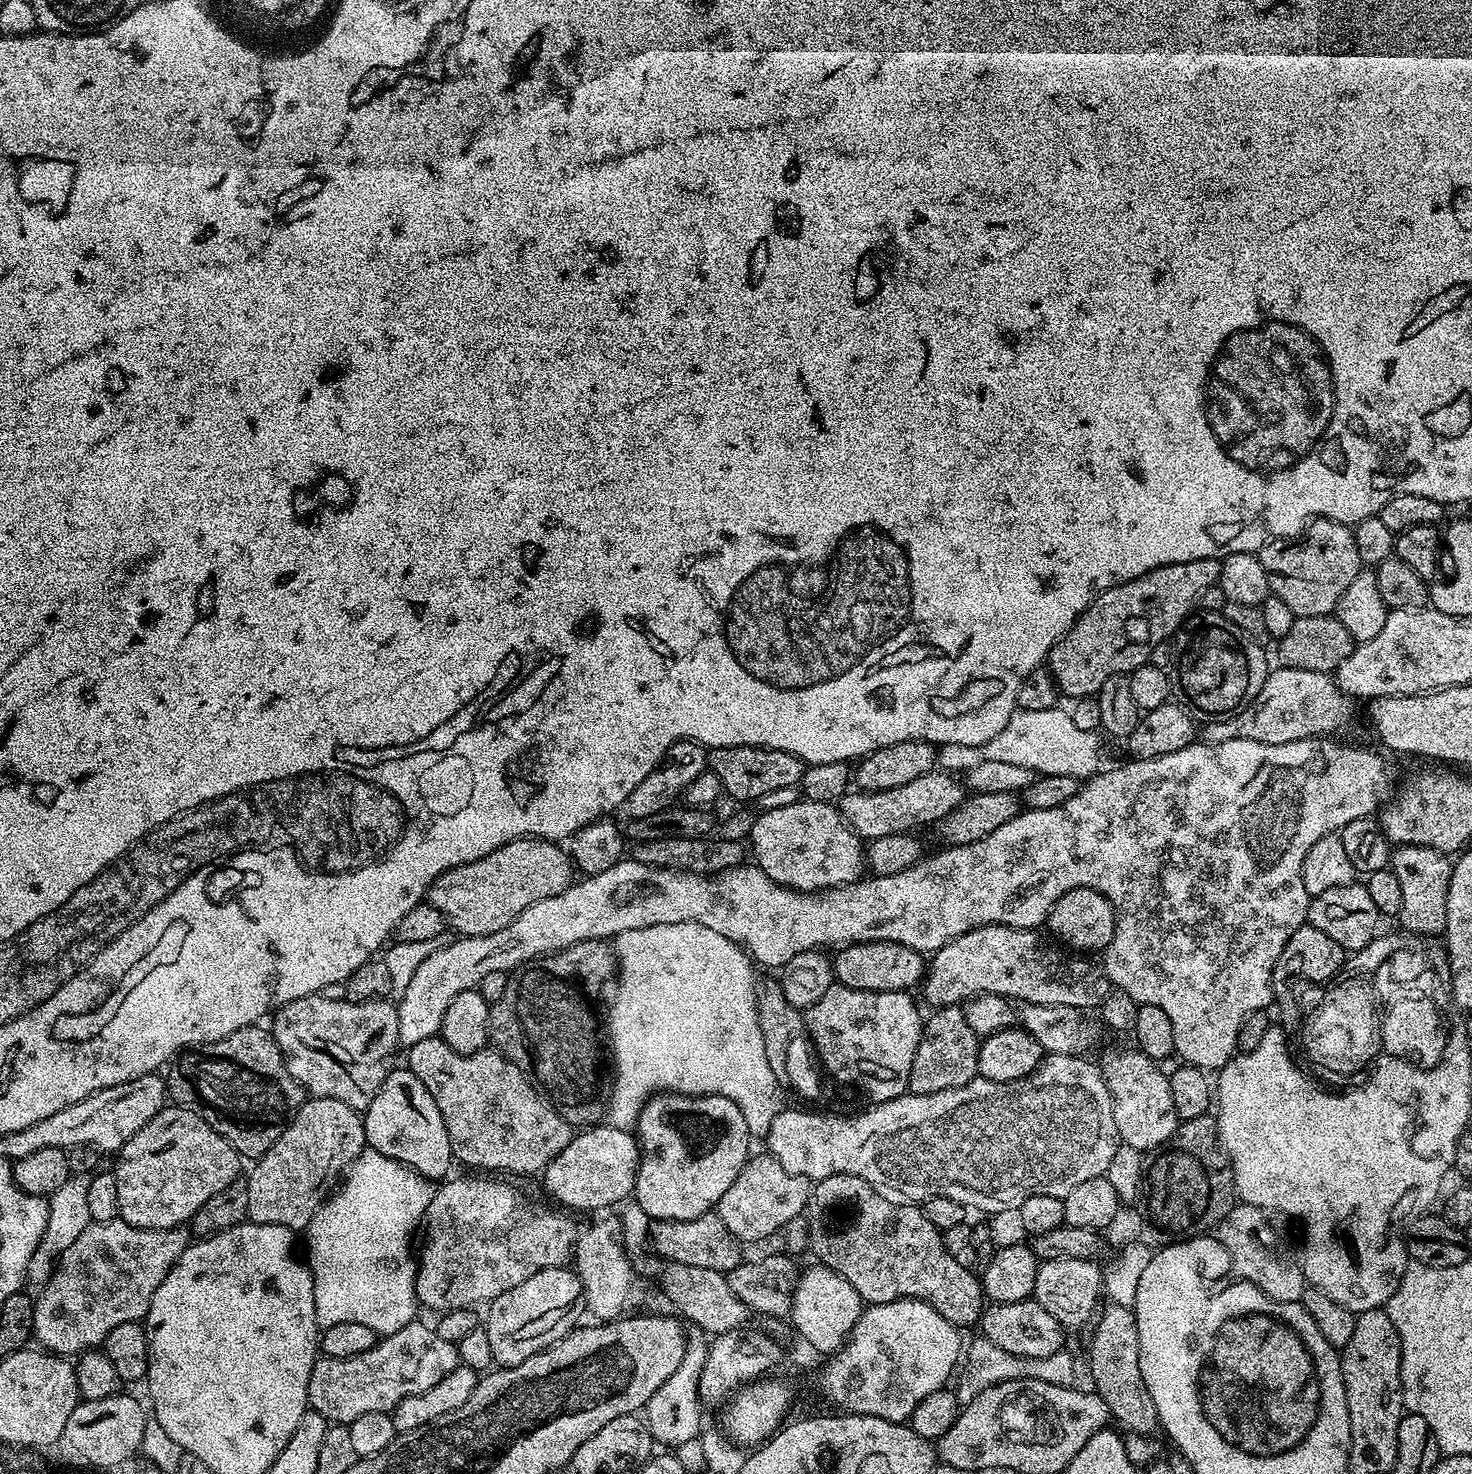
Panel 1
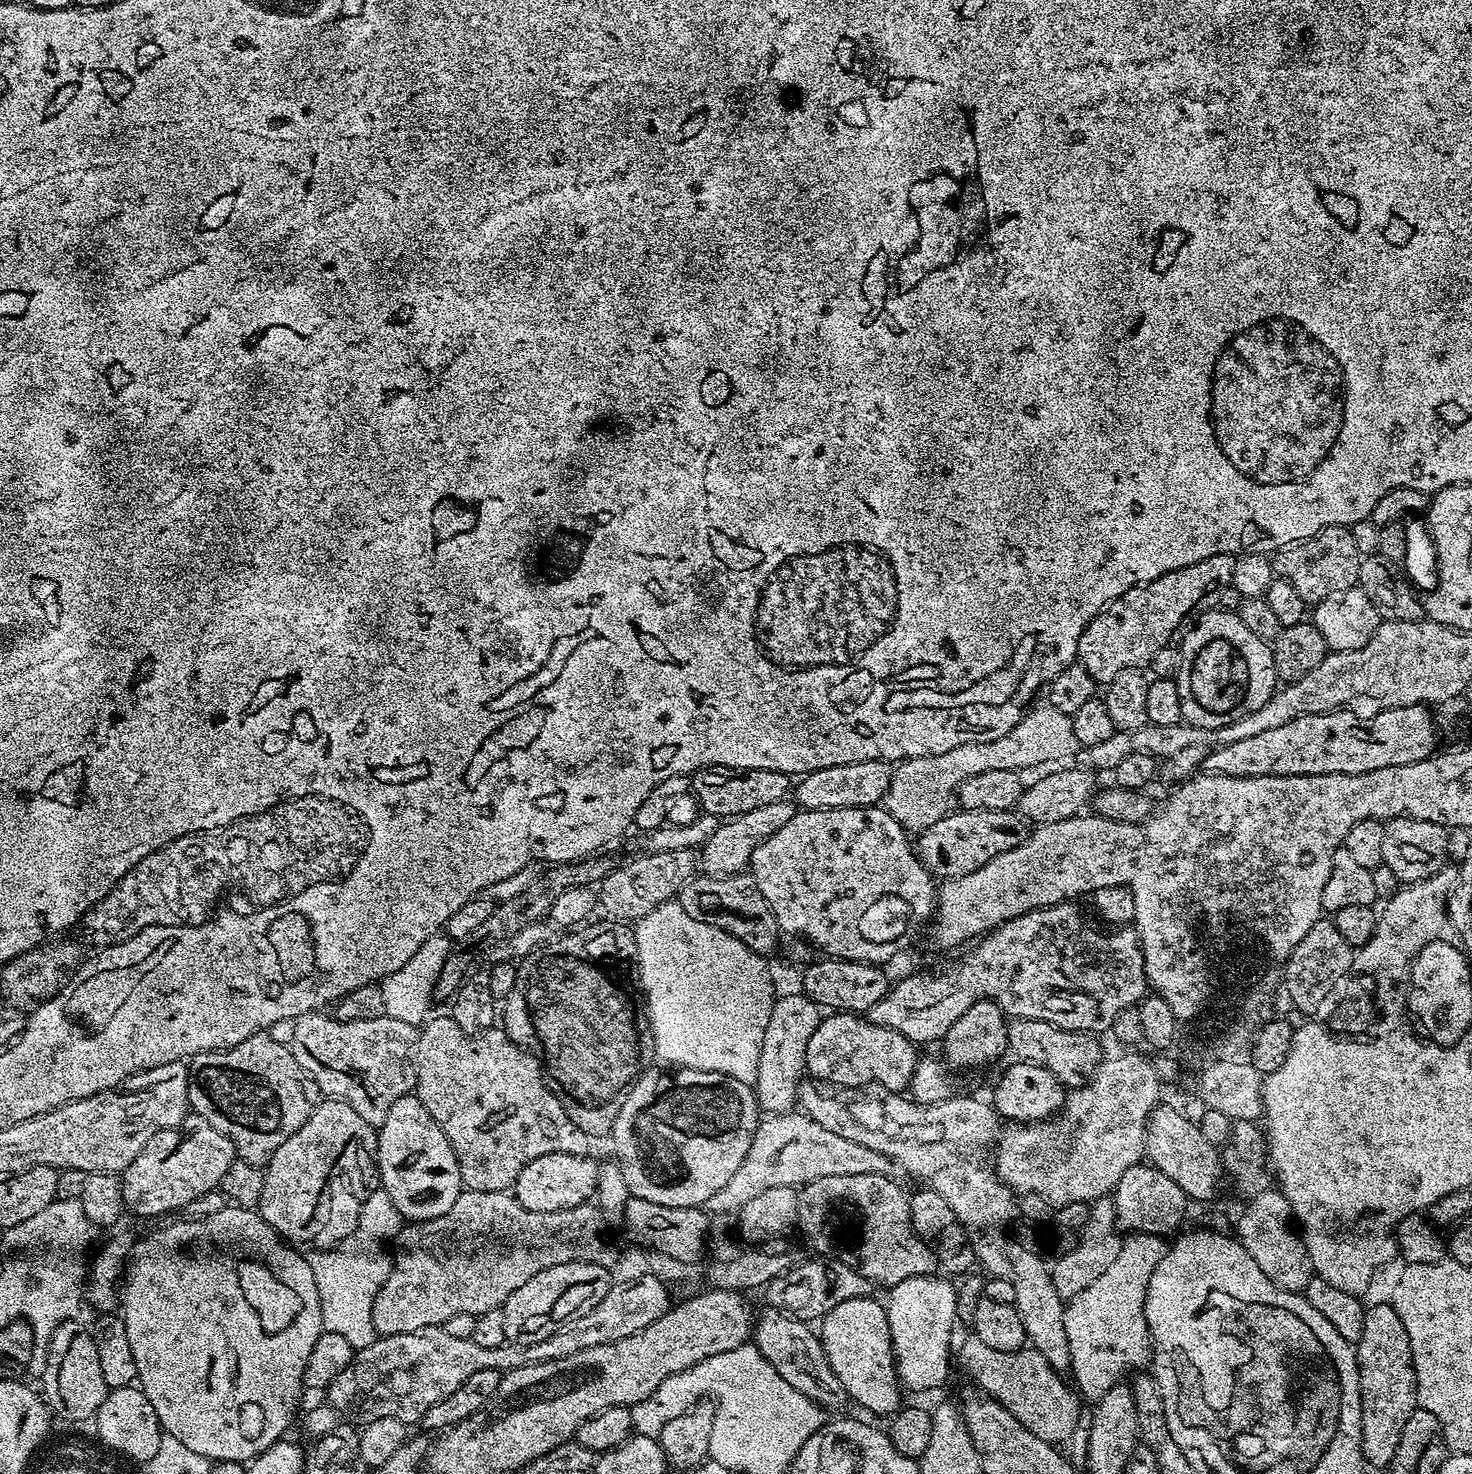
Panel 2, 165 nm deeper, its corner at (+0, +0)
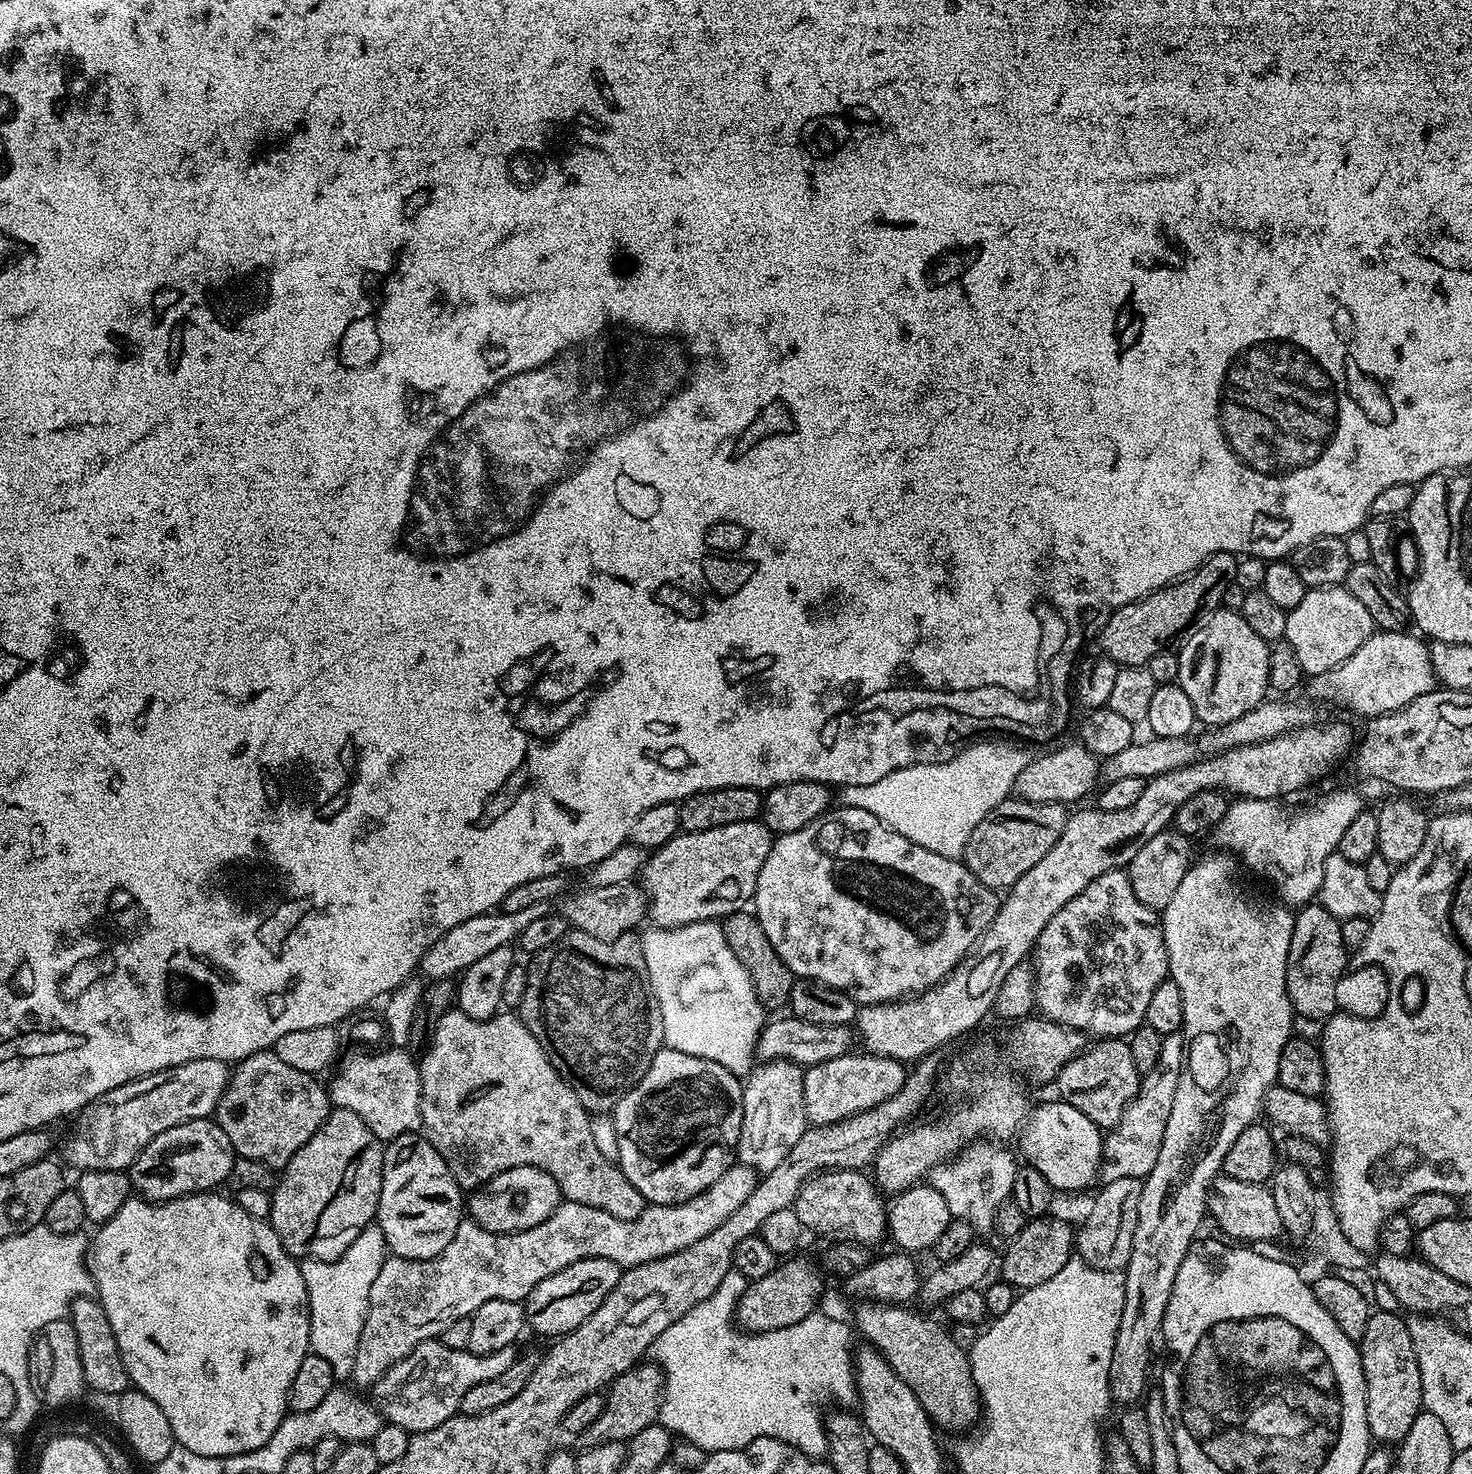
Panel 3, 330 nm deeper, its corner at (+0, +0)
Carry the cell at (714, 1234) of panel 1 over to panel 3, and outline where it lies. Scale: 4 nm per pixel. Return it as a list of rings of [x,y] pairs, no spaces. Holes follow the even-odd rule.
[[[504,1010],[489,1020],[475,1020],[465,1012],[450,1011],[442,1018],[442,1022],[438,1022],[438,1030],[434,1030],[434,1038],[430,1042],[430,1046],[419,1057],[418,1063],[420,1066],[420,1122],[423,1131],[438,1150],[438,1154],[442,1154],[442,1158],[450,1166],[461,1190],[481,1188],[487,1180],[492,1180],[498,1174],[511,1168],[534,1166],[555,1178],[560,1187],[560,1195],[565,1201],[601,1208],[606,1210],[606,1214],[614,1214],[614,1218],[623,1220],[633,1220],[644,1212],[646,1207],[644,1196],[638,1194],[638,1190],[634,1190],[632,1183],[620,1173],[619,1167],[614,1166],[613,1161],[602,1158],[598,1145],[594,1143],[594,1134],[590,1134],[592,1116],[579,1101],[578,1094],[562,1078],[562,1074],[558,1074],[558,1070],[550,1062],[546,1050],[540,1045],[539,1039],[534,1038],[534,1034],[525,1026],[519,1015]]]

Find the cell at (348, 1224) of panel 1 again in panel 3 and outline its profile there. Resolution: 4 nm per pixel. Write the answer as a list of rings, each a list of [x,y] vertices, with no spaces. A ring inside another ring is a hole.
[[[375,1222],[359,1229],[351,1240],[352,1245],[337,1260],[304,1258],[299,1261],[300,1273],[308,1291],[311,1351],[330,1362],[330,1368],[340,1382],[347,1381],[354,1370],[354,1358],[368,1313],[370,1286],[374,1286],[378,1270],[382,1270],[390,1255],[386,1238]]]

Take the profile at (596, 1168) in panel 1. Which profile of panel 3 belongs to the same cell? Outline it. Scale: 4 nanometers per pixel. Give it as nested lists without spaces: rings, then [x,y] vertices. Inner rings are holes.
[[[518,1166],[498,1174],[481,1188],[475,1189],[467,1197],[466,1212],[477,1224],[491,1232],[521,1232],[546,1222],[546,1218],[554,1214],[560,1203],[560,1187],[553,1176],[534,1166]]]

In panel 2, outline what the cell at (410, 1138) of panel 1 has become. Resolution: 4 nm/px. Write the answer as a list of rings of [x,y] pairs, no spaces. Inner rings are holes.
[[[415,1094],[398,1098],[378,1126],[374,1149],[376,1164],[380,1167],[379,1187],[408,1222],[437,1220],[458,1202],[462,1185],[458,1162],[442,1126],[430,1118],[430,1110],[422,1106]]]

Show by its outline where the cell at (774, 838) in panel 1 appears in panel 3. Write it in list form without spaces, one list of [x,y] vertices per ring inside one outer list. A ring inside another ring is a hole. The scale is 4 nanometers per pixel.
[[[840,806],[840,809],[829,810],[817,820],[812,820],[802,830],[794,830],[777,835],[772,842],[772,849],[762,862],[762,874],[758,874],[758,886],[754,897],[754,915],[756,921],[766,930],[766,938],[770,938],[770,946],[786,962],[793,977],[802,980],[815,980],[818,984],[824,984],[827,988],[833,988],[844,992],[857,1005],[865,1004],[890,1004],[897,1000],[911,998],[925,992],[927,988],[933,988],[941,980],[945,980],[964,957],[976,947],[976,941],[988,929],[990,922],[1000,909],[1001,897],[991,888],[978,879],[973,872],[959,859],[942,854],[934,854],[934,850],[926,850],[926,846],[918,846],[910,842],[910,838],[902,838],[892,828],[861,808],[849,808]]]

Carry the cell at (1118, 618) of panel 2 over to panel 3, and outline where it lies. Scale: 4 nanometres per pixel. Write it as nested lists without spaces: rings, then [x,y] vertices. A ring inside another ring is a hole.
[[[1219,552],[1214,554],[1210,559],[1204,560],[1195,570],[1182,576],[1178,580],[1172,581],[1165,588],[1160,588],[1156,592],[1146,594],[1142,598],[1138,598],[1134,602],[1130,602],[1126,606],[1116,609],[1104,621],[1100,632],[1100,648],[1099,651],[1103,655],[1109,656],[1114,663],[1121,666],[1144,666],[1150,658],[1159,652],[1165,651],[1169,647],[1171,640],[1191,622],[1196,616],[1196,611],[1200,608],[1200,603],[1211,594],[1215,593],[1221,585],[1231,584],[1236,579],[1236,566],[1238,560],[1233,553]]]

